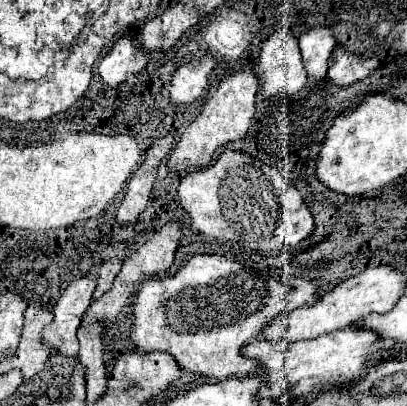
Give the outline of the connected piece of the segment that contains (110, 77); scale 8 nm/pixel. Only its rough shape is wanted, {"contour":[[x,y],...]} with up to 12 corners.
{"contour":[[120,38],[98,66],[102,84],[118,88],[144,68],[146,54]]}

